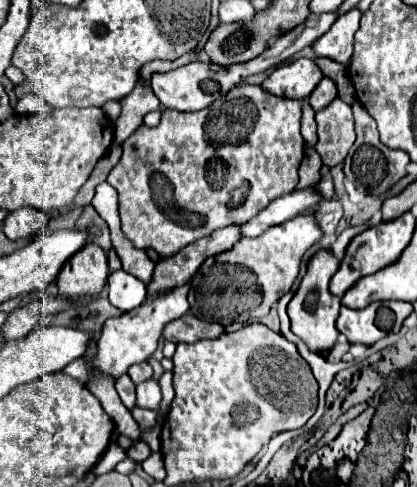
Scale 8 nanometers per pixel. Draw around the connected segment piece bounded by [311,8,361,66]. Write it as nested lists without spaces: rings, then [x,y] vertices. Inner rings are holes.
[[[351,8],[349,12],[341,14],[337,22],[331,26],[331,30],[325,32],[311,46],[315,56],[325,56],[343,66],[349,66],[349,58],[353,52],[353,34],[359,28],[359,18],[361,18],[359,8]]]

